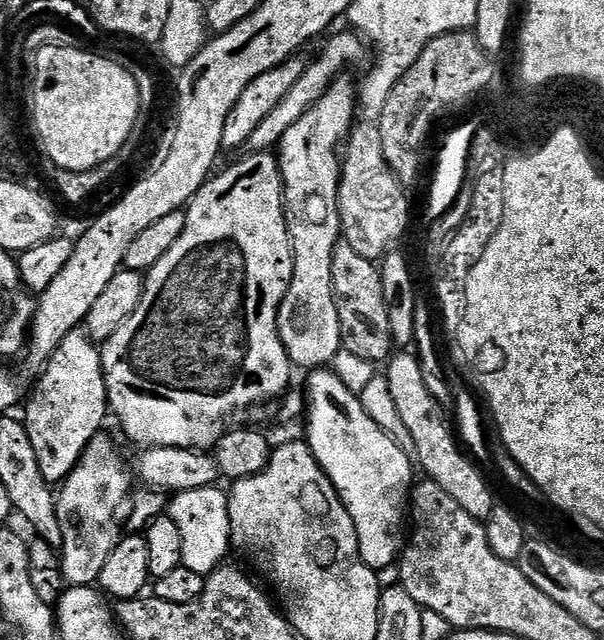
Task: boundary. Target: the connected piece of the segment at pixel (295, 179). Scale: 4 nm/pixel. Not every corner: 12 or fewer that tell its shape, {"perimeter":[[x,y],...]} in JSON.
{"perimeter":[[343,78],[278,145],[294,274],[278,330],[297,369],[342,352],[332,289]]}

